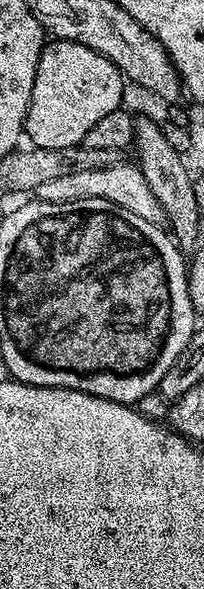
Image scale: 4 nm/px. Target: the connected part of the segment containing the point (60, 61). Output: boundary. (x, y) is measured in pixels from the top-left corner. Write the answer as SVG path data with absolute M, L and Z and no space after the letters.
M53 38L45 42L44 51L40 54L38 61L34 89L24 122L24 135L27 142L29 139L32 147L42 149L66 149L81 146L86 133L90 133L91 127L101 117L106 117L106 113L121 110L123 103L120 102L124 99L124 86L126 86L124 76L102 53L69 39Z

